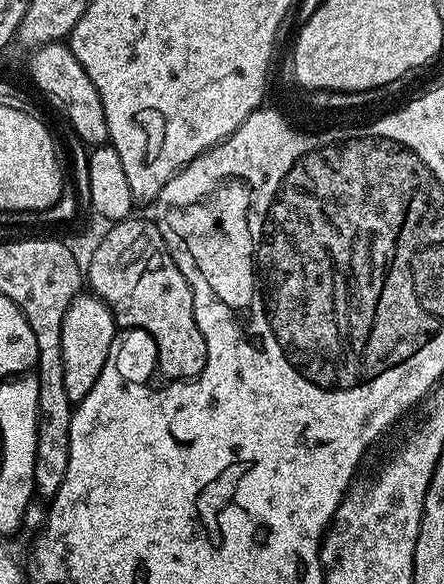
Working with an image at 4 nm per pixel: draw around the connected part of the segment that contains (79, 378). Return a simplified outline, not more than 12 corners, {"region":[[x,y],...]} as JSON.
{"region":[[82,292],[63,315],[63,388],[95,387],[115,344],[113,312]]}

